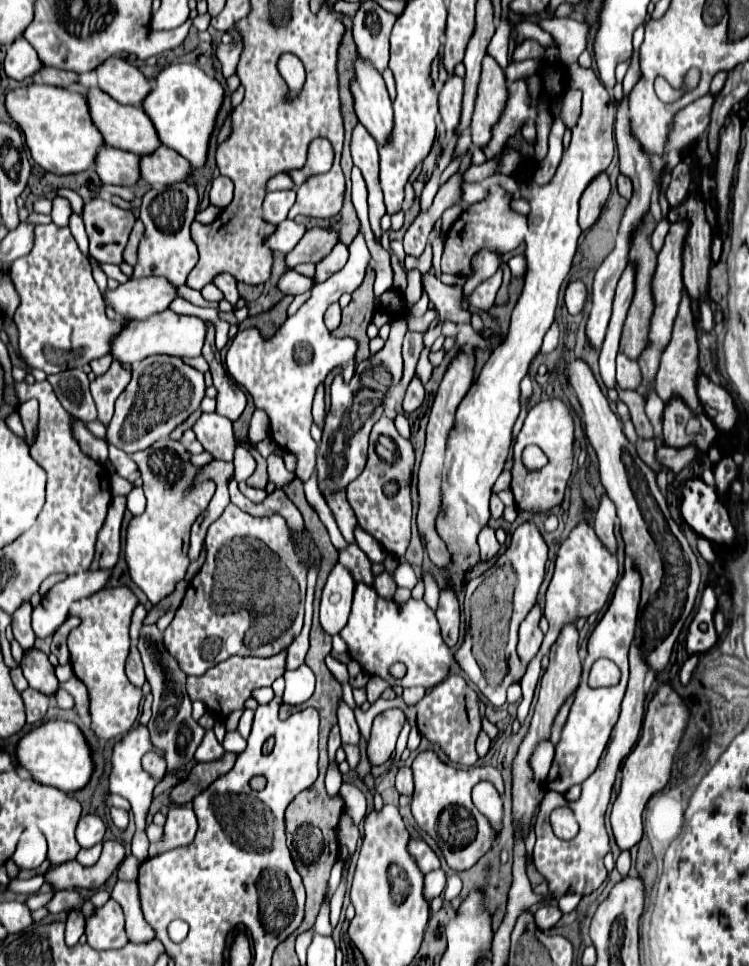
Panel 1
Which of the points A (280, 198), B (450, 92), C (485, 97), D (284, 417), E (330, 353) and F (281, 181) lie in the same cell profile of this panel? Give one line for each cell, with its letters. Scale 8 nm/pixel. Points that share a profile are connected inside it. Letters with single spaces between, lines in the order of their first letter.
A
B
C
D E
F

